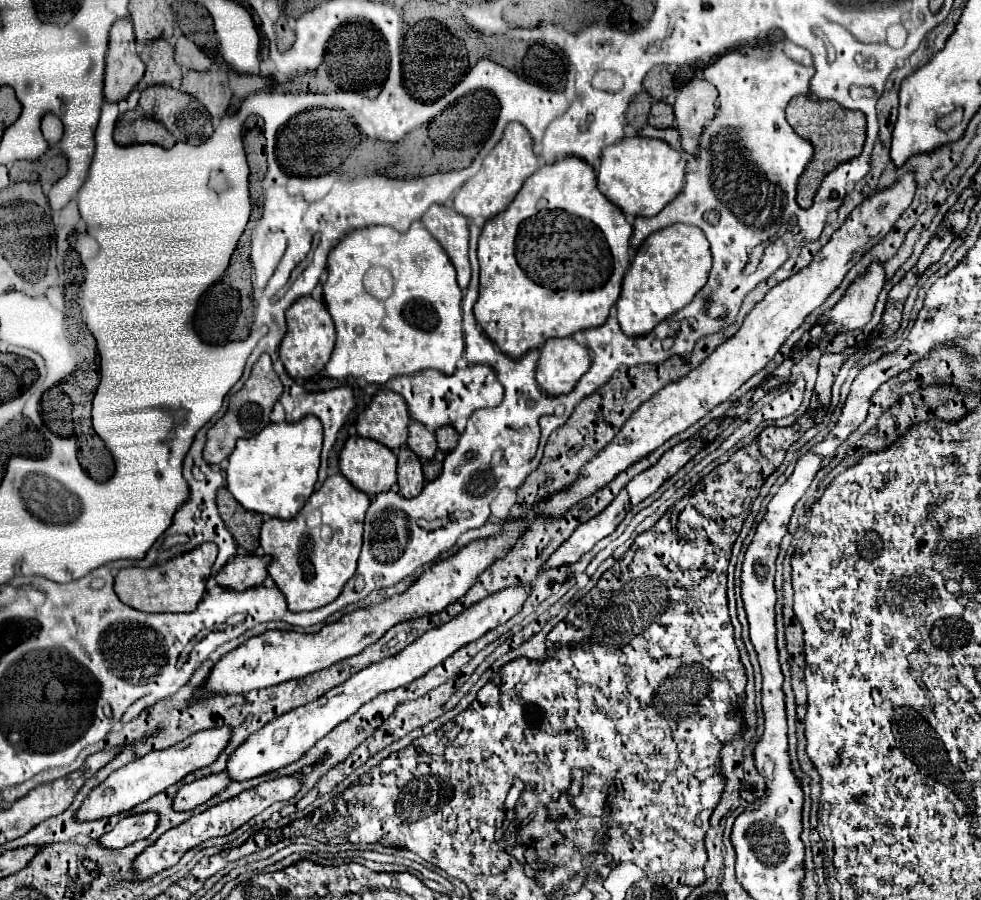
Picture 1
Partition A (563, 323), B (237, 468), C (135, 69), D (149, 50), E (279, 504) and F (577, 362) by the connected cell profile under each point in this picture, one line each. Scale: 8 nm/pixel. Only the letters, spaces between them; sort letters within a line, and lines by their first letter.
A
B E
C
D
F

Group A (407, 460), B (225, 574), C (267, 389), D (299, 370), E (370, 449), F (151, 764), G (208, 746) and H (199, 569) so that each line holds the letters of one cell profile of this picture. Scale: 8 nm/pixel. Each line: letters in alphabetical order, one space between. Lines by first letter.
A
B
C
D
E
F G
H

